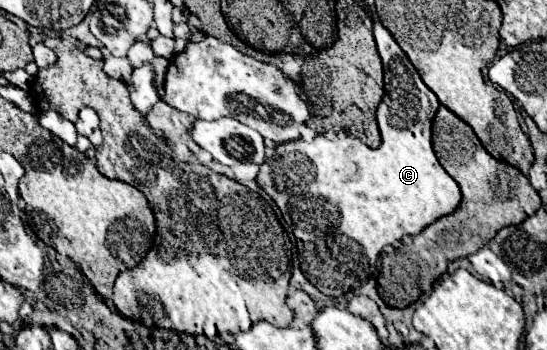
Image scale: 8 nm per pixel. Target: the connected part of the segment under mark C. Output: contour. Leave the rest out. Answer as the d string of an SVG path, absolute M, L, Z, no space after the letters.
M374 17L374 39L378 43L378 53L384 65L384 99L378 105L378 127L382 133L382 145L370 149L360 139L346 135L336 139L326 139L316 135L312 143L302 139L276 145L274 155L260 165L256 183L276 201L280 211L288 213L294 223L294 237L298 245L298 261L308 277L308 281L324 295L342 295L338 285L346 289L358 289L376 271L376 261L380 251L400 241L404 235L418 235L436 219L454 213L462 199L458 183L442 171L434 149L432 149L432 119L438 113L438 97L424 85L416 67L410 63L406 53L394 41L390 31Z

